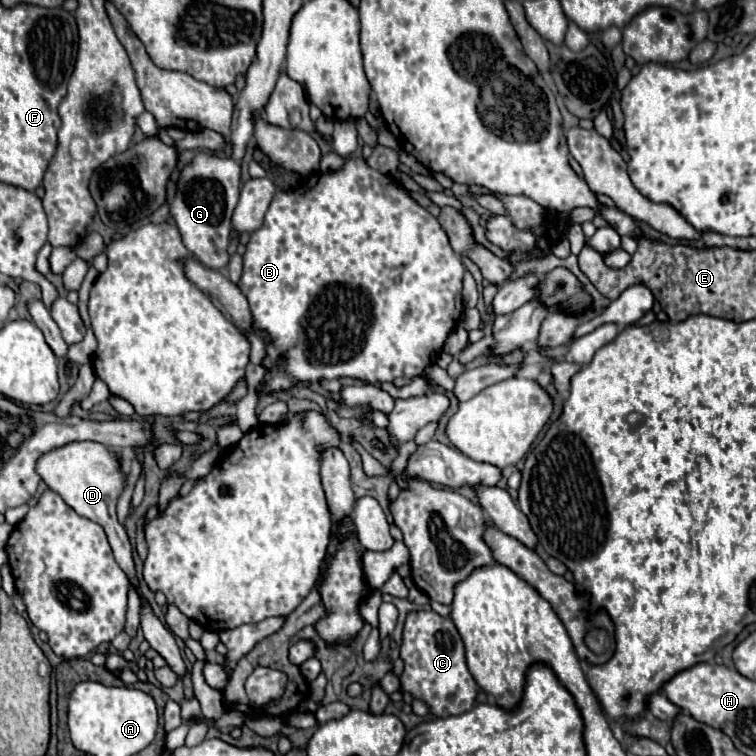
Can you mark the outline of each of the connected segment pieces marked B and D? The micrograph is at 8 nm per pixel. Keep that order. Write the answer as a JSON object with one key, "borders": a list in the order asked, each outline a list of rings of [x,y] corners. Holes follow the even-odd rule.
{"borders":[[[[349,158],[349,160],[343,164],[343,168],[335,170],[335,172],[313,174],[313,176],[307,178],[307,184],[303,184],[303,186],[297,188],[297,190],[291,190],[291,192],[277,190],[275,196],[273,196],[273,200],[271,200],[271,204],[269,204],[269,210],[267,210],[267,214],[265,214],[263,226],[251,234],[251,240],[249,240],[249,244],[247,244],[247,252],[243,254],[243,274],[241,274],[241,280],[239,280],[239,284],[237,284],[239,290],[243,292],[243,296],[245,296],[247,302],[249,302],[249,310],[251,310],[251,316],[253,316],[253,328],[255,328],[255,330],[265,330],[265,332],[269,334],[269,342],[265,342],[265,352],[267,352],[267,356],[265,356],[263,362],[261,362],[261,366],[267,368],[267,374],[265,374],[263,380],[261,380],[263,392],[281,392],[281,390],[293,388],[293,386],[299,384],[299,382],[317,382],[317,380],[325,380],[325,378],[331,380],[331,378],[343,378],[343,376],[359,378],[359,380],[371,382],[371,384],[377,384],[377,382],[393,382],[393,380],[399,378],[399,376],[411,376],[411,378],[413,378],[413,376],[419,376],[429,364],[433,364],[433,362],[437,360],[437,356],[439,356],[439,352],[441,352],[441,348],[443,348],[447,336],[449,336],[449,334],[459,326],[459,322],[461,322],[461,314],[463,314],[463,298],[461,298],[463,274],[465,274],[465,268],[463,268],[463,264],[461,264],[461,258],[459,258],[459,254],[449,246],[447,234],[441,230],[437,218],[431,216],[425,208],[421,208],[413,198],[409,198],[407,190],[401,188],[393,178],[389,178],[389,176],[385,176],[385,174],[381,174],[381,172],[377,172],[377,170],[373,170],[373,168],[369,168],[369,166],[365,164],[363,158]],[[281,362],[291,364],[295,370],[289,374],[289,372],[283,368]]],[[[87,440],[87,442],[71,442],[57,450],[51,450],[49,454],[43,454],[37,460],[37,474],[77,514],[81,514],[105,528],[105,534],[109,538],[117,564],[127,574],[129,582],[139,590],[139,578],[135,574],[135,564],[133,564],[133,546],[129,542],[125,528],[119,524],[117,514],[115,514],[117,500],[125,488],[125,474],[123,474],[121,466],[123,466],[123,458],[121,458],[119,450],[113,450],[105,444]]]]}

